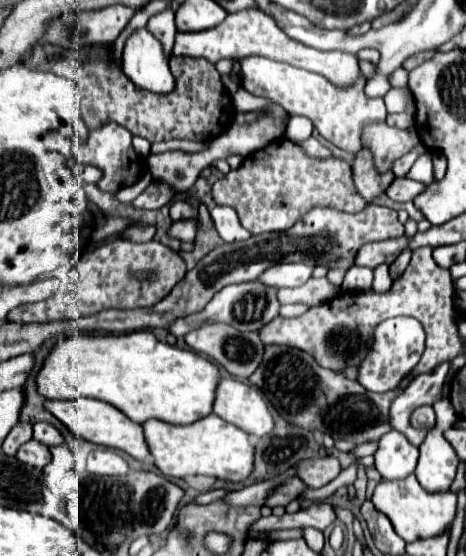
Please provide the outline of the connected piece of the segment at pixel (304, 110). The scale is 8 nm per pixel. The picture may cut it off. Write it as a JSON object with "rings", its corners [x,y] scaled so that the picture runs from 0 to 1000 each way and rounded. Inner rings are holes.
{"rings":[[[526,103],[513,110],[517,113],[517,131],[521,131],[521,156],[556,174],[577,174],[594,185],[603,185],[603,192],[620,203],[620,207],[655,207],[672,218],[676,232],[715,261],[745,268],[753,275],[770,272],[770,243],[775,243],[775,225],[783,225],[783,218],[826,218],[826,189],[822,178],[792,178],[779,167],[783,156],[783,135],[766,138],[766,146],[758,153],[745,156],[727,156],[715,153],[706,142],[655,128],[655,124],[637,124],[629,117],[612,117],[573,103]]]}

